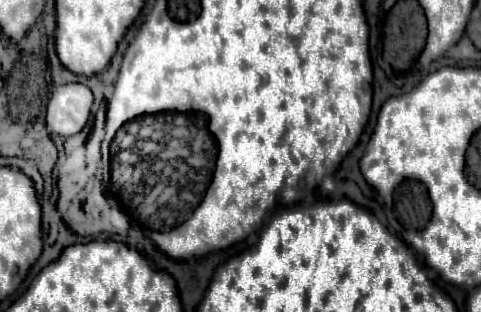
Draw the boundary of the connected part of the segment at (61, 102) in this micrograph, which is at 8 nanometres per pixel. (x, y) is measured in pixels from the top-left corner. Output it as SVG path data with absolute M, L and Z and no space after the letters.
M66 83L56 87L46 113L48 131L60 137L80 133L82 127L88 123L92 103L94 95L84 83Z

